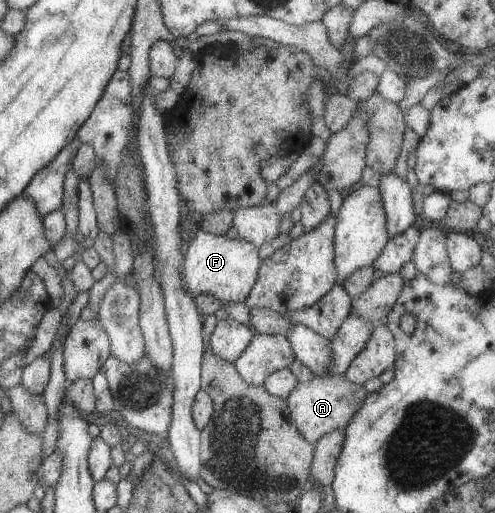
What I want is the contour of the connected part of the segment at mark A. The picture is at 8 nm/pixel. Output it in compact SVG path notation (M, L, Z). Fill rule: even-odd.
M343 375L314 377L310 381L297 383L285 398L290 416L298 432L314 444L323 434L333 430L342 430L362 404L367 392L358 384L350 384Z

